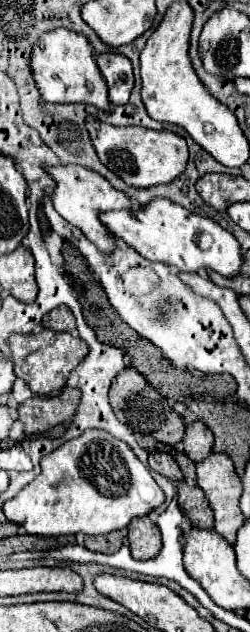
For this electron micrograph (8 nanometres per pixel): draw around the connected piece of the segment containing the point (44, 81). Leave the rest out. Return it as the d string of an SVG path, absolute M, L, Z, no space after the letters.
M55 30L47 32L39 38L31 54L31 70L45 102L53 104L91 104L103 112L111 110L111 102L107 96L107 84L97 68L93 46L83 34L75 34L71 30Z

